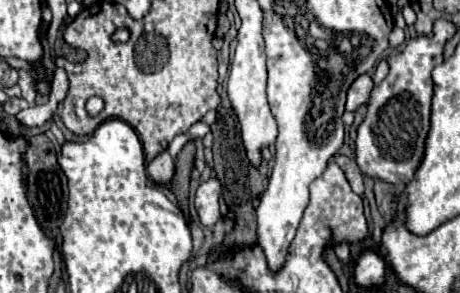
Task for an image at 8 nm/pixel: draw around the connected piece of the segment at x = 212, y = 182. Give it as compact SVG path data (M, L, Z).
M209 178L197 188L195 194L195 208L199 214L199 222L203 226L213 226L221 218L219 210L219 196L221 196L221 184L217 178Z

